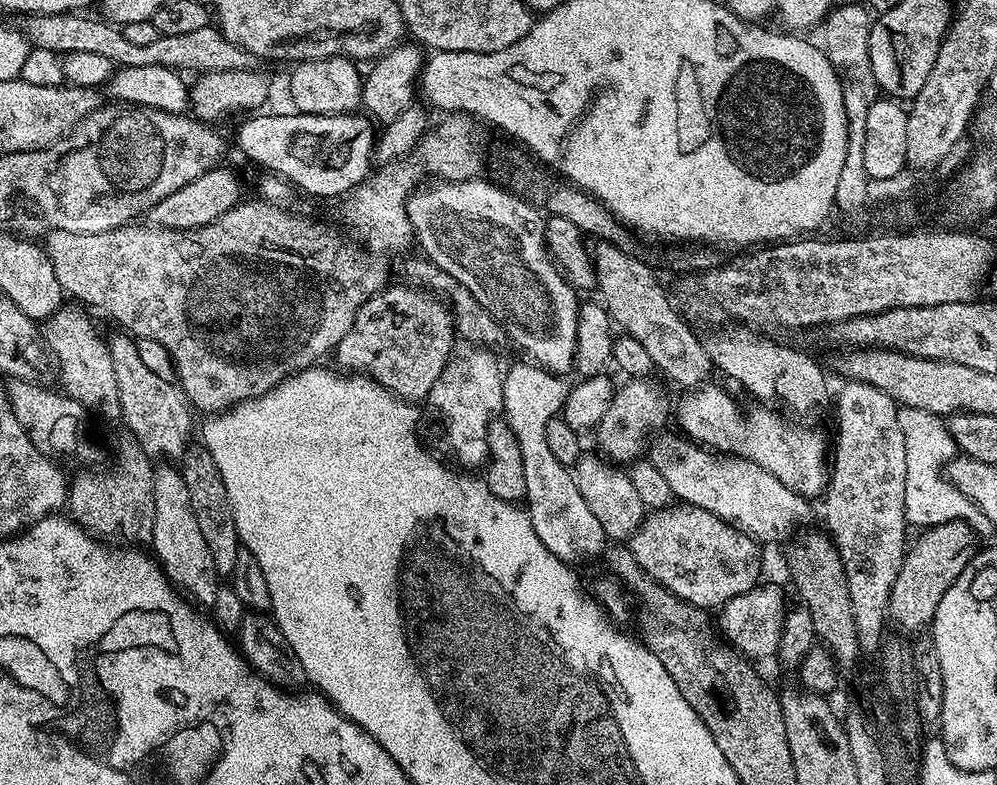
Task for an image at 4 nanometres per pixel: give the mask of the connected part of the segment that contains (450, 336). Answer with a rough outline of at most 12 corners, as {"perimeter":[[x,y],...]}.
{"perimeter":[[410,286],[363,304],[339,369],[405,403],[451,359],[447,305]]}

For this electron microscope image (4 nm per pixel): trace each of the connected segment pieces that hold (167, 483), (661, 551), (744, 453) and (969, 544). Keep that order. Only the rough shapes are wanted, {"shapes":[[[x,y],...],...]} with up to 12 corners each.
{"shapes":[[[153,475],[151,551],[174,588],[210,606],[220,577],[183,475]],[[693,504],[631,537],[645,576],[719,609],[757,587],[757,541]],[[720,388],[680,404],[687,439],[823,497],[830,444]],[[971,523],[936,524],[905,551],[888,620],[931,625],[978,551]]]}

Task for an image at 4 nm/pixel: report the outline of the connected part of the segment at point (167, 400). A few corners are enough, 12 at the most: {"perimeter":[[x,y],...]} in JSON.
{"perimeter":[[133,337],[108,344],[122,424],[149,458],[179,461],[192,436],[175,383],[140,364]]}

